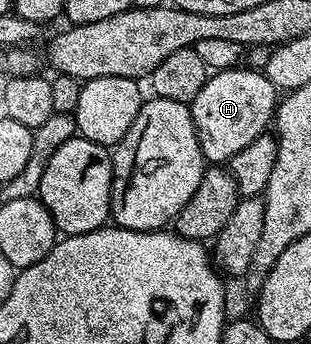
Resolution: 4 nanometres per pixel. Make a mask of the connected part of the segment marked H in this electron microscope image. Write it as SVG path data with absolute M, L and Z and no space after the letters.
M238 67L223 69L210 75L203 83L203 91L199 91L199 95L195 95L195 99L191 102L193 126L197 128L199 147L203 151L206 162L227 163L235 155L239 155L239 151L243 151L243 147L247 147L247 143L251 143L253 137L270 128L278 104L279 91L271 83L271 79L265 77L264 72L248 67Z

